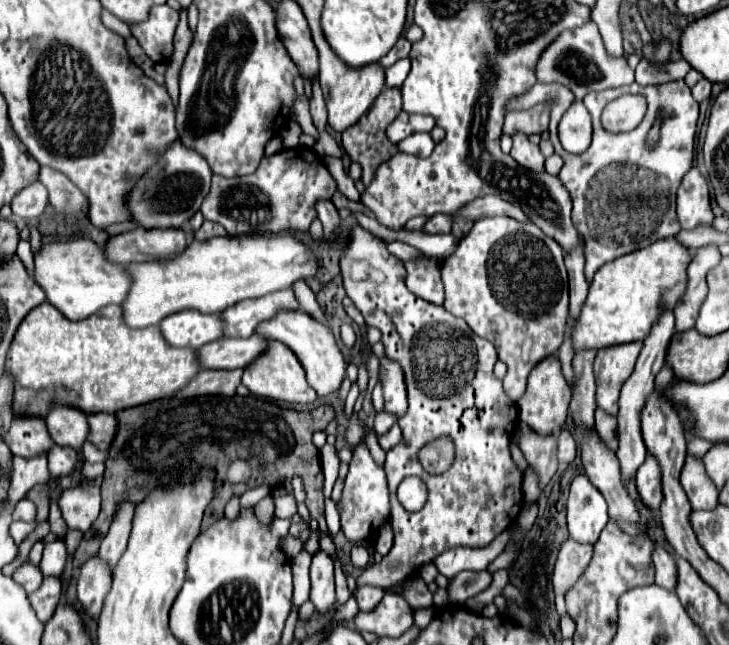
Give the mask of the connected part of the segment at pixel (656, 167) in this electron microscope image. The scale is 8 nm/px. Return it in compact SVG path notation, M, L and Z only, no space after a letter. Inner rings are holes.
M685 80L667 82L661 86L623 86L623 88L607 88L599 92L589 92L583 102L593 118L593 142L583 154L569 154L563 150L557 124L565 114L565 106L571 106L575 100L569 88L561 84L535 84L529 92L519 96L519 100L511 100L507 110L531 108L539 102L551 104L551 122L549 134L555 146L555 152L565 160L559 178L573 198L573 224L583 236L585 244L585 276L591 282L593 274L609 260L617 256L635 252L639 248L651 246L659 238L675 236L681 228L675 216L675 194L681 184L681 178L693 166L693 140L697 130L699 104L693 100L689 86ZM621 94L643 94L647 98L647 112L641 124L627 134L609 134L601 126L601 112L605 104L615 100ZM663 110L661 134L655 146L647 146L647 134L653 126L655 114ZM603 170L603 172L601 172ZM599 174L599 176L597 176ZM627 216L631 216L631 246L623 246L623 224L627 224Z

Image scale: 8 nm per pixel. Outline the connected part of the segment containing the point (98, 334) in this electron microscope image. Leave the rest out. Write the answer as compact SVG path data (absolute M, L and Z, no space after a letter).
M49 302L39 304L25 316L25 320L15 332L15 340L9 348L5 368L9 372L15 372L13 408L15 412L23 412L27 416L45 416L47 400L51 398L51 392L55 392L59 400L65 400L67 404L75 404L75 408L83 410L85 414L95 414L95 412L115 414L131 406L173 396L203 370L199 364L197 350L173 348L171 344L165 342L163 334L159 332L159 326L147 326L143 330L129 328L123 322L121 306L107 306L101 308L95 316L89 316L87 320L69 322Z

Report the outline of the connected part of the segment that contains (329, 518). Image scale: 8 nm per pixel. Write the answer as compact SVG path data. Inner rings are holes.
M331 498L325 499L325 516L329 536L333 538L340 531L340 516L335 502Z

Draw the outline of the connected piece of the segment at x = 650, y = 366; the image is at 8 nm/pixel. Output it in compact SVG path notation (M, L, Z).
M663 310L661 316L659 316L659 320L657 320L657 324L653 324L649 336L643 340L643 348L637 359L635 372L631 374L631 378L621 388L619 414L617 414L617 422L619 422L619 450L617 450L617 460L621 464L623 486L627 486L627 482L635 478L637 468L647 458L647 448L645 448L643 438L641 438L641 432L639 432L639 408L643 408L643 400L647 400L647 392L651 392L651 384L655 384L655 374L665 364L669 342L671 342L671 336L673 336L673 326L675 326L673 310Z

